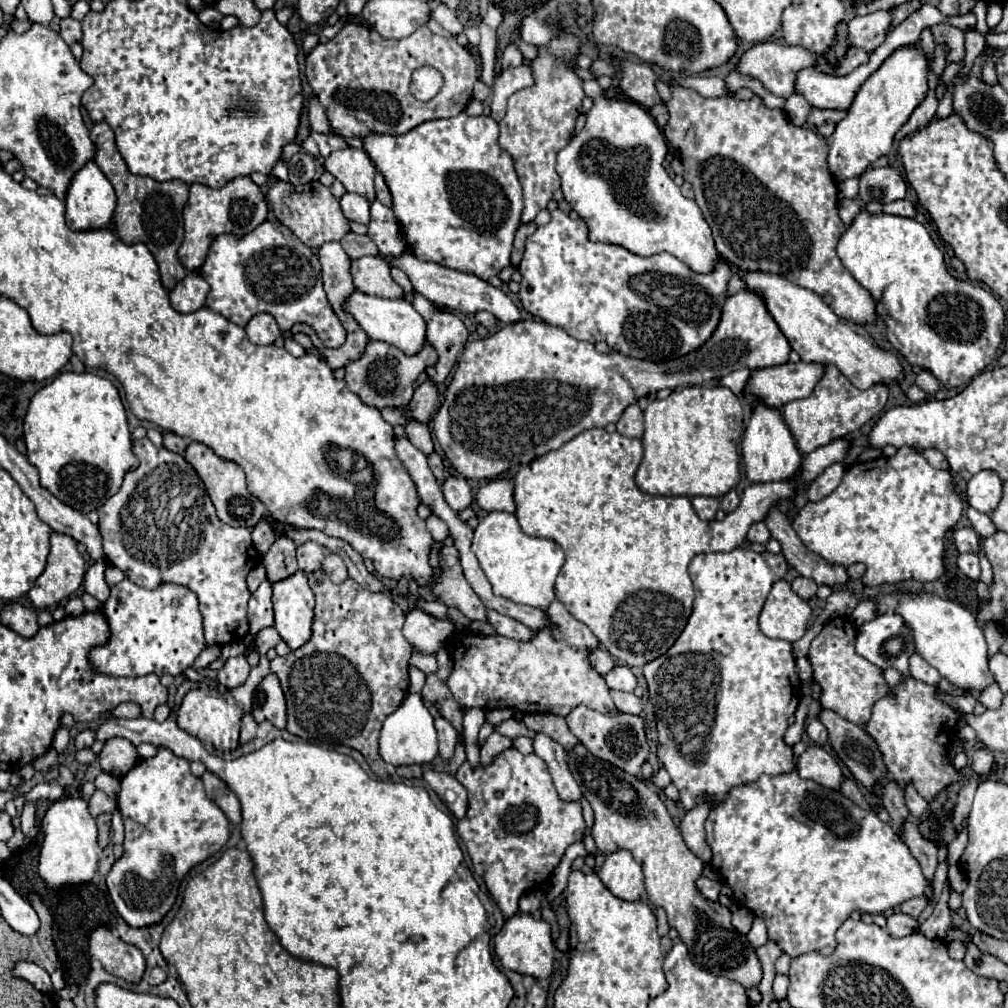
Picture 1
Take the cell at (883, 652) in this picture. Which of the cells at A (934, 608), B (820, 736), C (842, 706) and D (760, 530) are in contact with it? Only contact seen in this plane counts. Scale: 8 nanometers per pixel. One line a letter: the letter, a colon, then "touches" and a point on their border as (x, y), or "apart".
A: touches (905, 625)
B: apart
C: touches (864, 656)
D: apart

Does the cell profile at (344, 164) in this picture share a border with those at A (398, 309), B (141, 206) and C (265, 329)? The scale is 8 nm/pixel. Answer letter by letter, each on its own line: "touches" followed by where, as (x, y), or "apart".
A: apart
B: apart
C: apart

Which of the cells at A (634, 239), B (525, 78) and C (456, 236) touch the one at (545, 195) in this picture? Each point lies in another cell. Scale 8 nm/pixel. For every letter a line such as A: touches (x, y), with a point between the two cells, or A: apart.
A: touches (555, 162)
B: touches (516, 91)
C: touches (514, 170)

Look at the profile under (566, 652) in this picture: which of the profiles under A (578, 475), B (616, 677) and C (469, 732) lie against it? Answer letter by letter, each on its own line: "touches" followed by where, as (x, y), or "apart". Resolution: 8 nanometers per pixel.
A: touches (579, 620)
B: touches (606, 682)
C: touches (474, 707)

